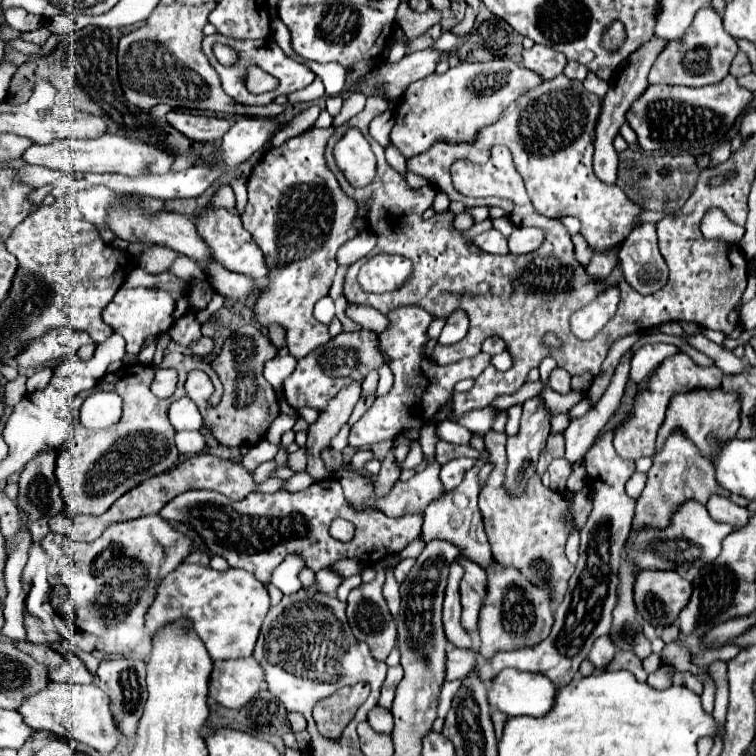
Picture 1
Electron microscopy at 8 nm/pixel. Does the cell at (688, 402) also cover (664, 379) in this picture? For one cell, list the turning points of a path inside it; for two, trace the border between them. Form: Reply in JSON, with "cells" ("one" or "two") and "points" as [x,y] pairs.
{"cells":"two","points":[[657,450],[655,448],[657,434],[661,429],[662,423],[664,423],[671,398],[678,393],[690,392],[692,389],[713,389],[721,386]]}

